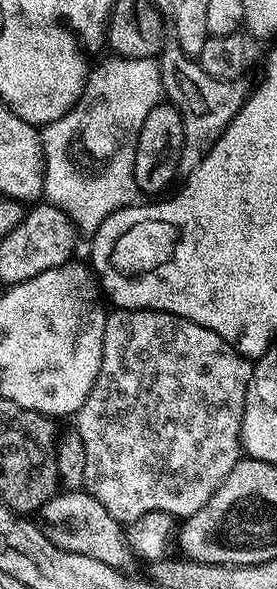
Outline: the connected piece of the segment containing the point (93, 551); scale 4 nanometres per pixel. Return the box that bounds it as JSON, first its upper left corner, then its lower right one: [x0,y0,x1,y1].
[40,490,132,569]

